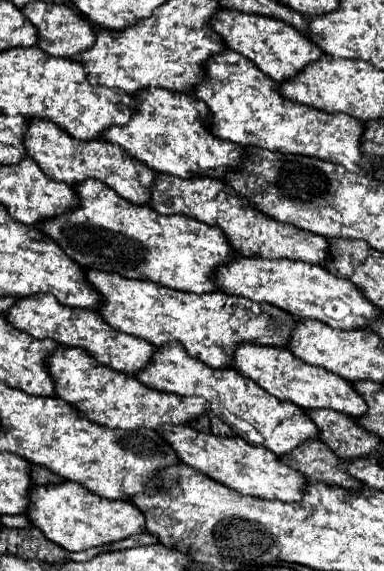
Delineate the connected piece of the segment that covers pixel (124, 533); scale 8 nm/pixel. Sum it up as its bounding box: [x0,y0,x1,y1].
[28,481,144,551]

